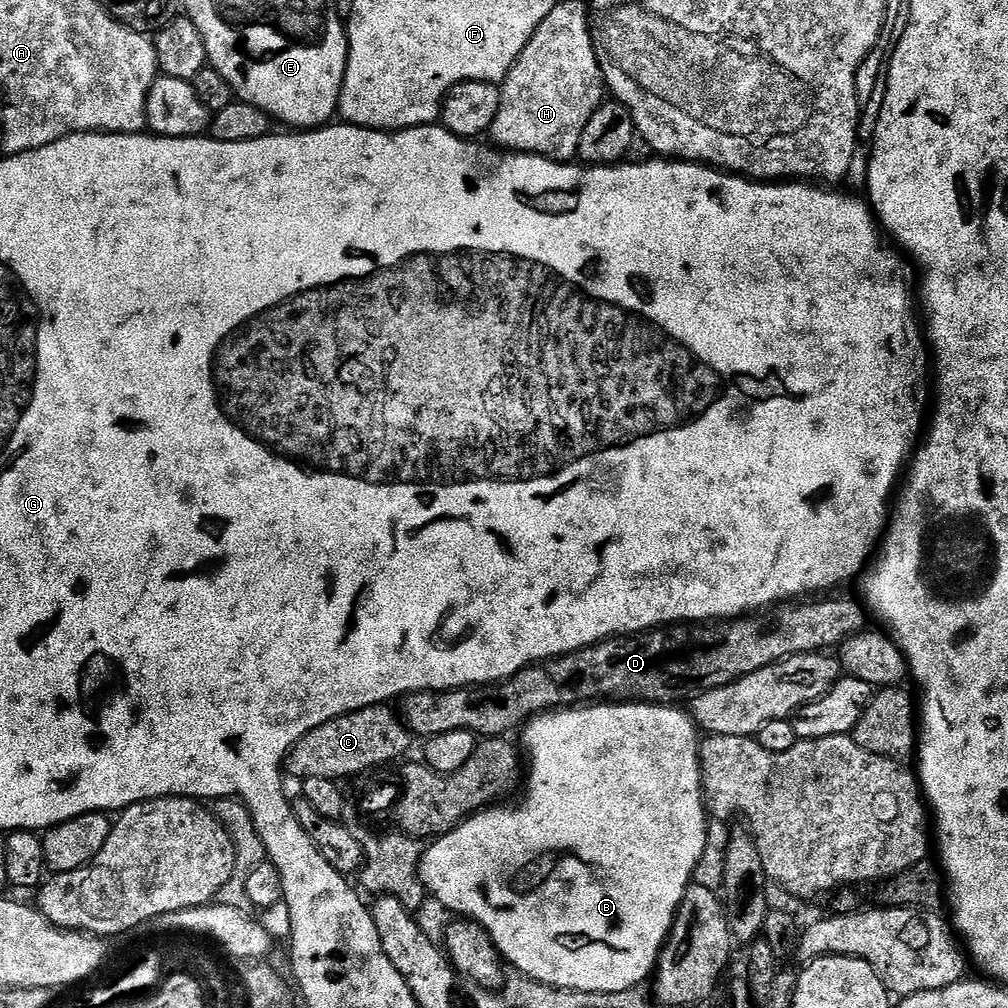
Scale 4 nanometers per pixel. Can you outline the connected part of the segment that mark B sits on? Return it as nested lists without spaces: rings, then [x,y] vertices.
[[[589,702],[533,716],[522,728],[528,789],[520,804],[513,808],[488,806],[463,820],[453,832],[435,837],[429,843],[432,845],[423,849],[418,871],[430,896],[442,902],[457,917],[467,918],[473,924],[484,927],[497,952],[509,965],[512,963],[522,975],[528,976],[529,981],[570,990],[616,992],[644,984],[653,975],[660,951],[668,941],[668,931],[676,921],[676,911],[689,884],[693,883],[695,868],[706,848],[710,819],[704,807],[704,788],[700,785],[701,737],[691,715],[676,708],[679,707],[635,702]]]

